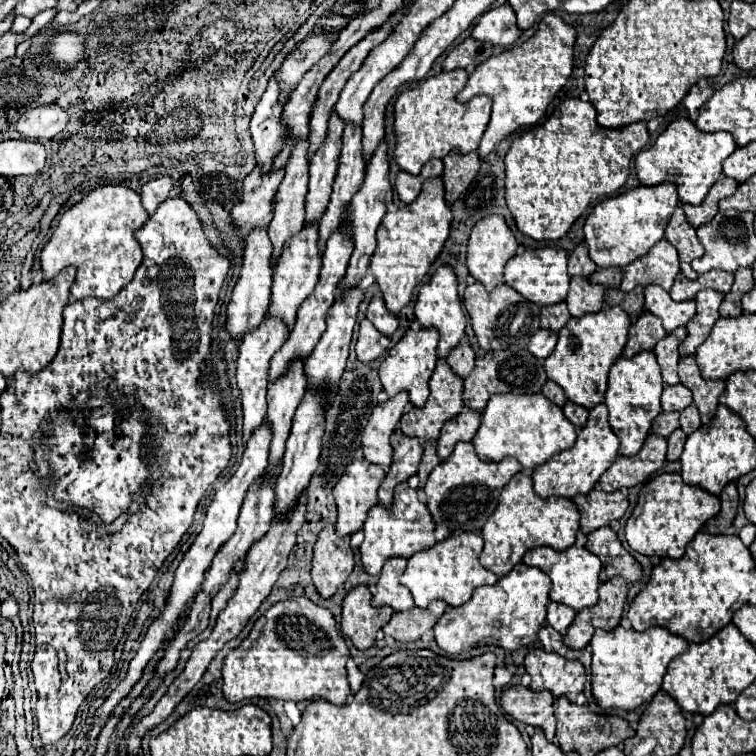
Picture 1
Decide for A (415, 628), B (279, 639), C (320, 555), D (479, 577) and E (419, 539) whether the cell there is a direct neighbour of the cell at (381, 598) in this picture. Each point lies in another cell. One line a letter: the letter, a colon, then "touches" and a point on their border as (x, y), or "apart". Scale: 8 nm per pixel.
A: touches (405, 610)
B: apart
C: apart
D: touches (405, 585)
E: touches (387, 559)

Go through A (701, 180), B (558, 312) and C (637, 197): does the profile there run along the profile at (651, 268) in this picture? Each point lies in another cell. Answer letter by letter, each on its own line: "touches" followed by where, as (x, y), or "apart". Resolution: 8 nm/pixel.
A: apart
B: apart
C: touches (643, 255)

